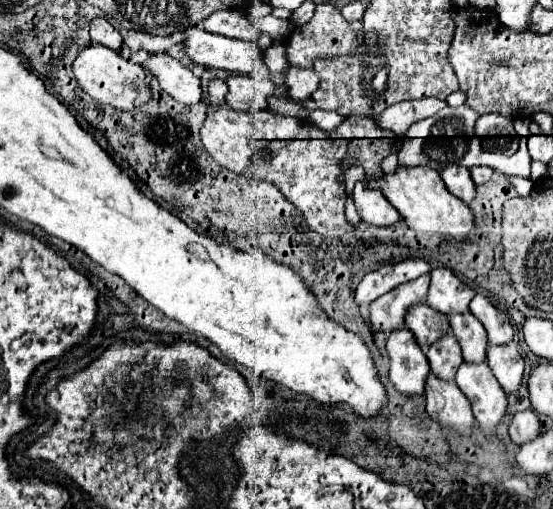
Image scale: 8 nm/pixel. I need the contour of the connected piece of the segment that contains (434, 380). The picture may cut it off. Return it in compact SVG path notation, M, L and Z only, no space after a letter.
M429 375L425 383L425 399L427 413L441 425L461 433L467 433L473 427L475 417L471 413L469 399L461 393L455 381L441 381L439 377Z

